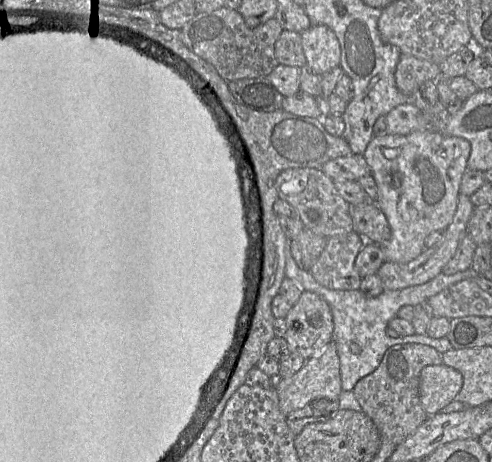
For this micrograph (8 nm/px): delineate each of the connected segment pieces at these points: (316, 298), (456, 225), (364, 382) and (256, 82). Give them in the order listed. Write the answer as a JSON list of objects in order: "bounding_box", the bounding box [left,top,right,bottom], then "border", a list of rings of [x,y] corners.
[{"bounding_box":[285,291,334,360],"border":[[[303,291],[285,319],[287,324],[285,338],[290,352],[298,353],[306,360],[333,341],[334,322],[331,308],[321,296],[314,292]]]},{"bounding_box":[377,193,475,290],"border":[[[460,193],[455,215],[450,225],[445,229],[445,237],[442,243],[431,248],[426,248],[417,258],[408,263],[385,261],[377,272],[382,280],[384,288],[386,290],[398,290],[410,286],[421,285],[441,274],[444,266],[454,256],[460,241],[467,233],[468,223],[474,208],[475,206],[470,197]]]},{"bounding_box":[353,343,443,446],"border":[[[417,343],[391,346],[384,354],[379,366],[370,374],[361,378],[353,388],[362,411],[371,418],[380,431],[382,438],[387,438],[395,446],[402,444],[429,416],[420,401],[420,375],[428,365],[443,363],[443,353],[435,348]]]},{"bounding_box":[228,76,285,112],"border":[[[268,76],[230,81],[228,87],[237,101],[249,108],[264,112],[283,110],[285,97]]]}]

